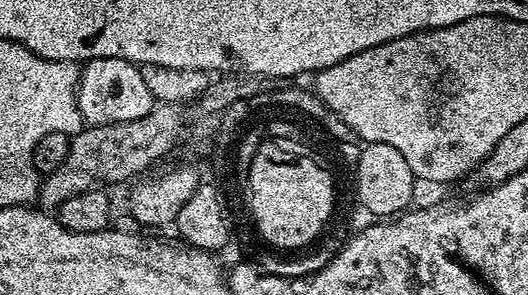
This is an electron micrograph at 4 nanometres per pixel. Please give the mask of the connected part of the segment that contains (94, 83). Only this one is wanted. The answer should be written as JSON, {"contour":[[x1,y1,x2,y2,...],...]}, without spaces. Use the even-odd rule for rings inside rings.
{"contour":[[110,57,84,62,81,77,77,80,77,106,86,126,127,123,131,119,143,119,143,115,153,110,154,104,141,70,133,62]]}

